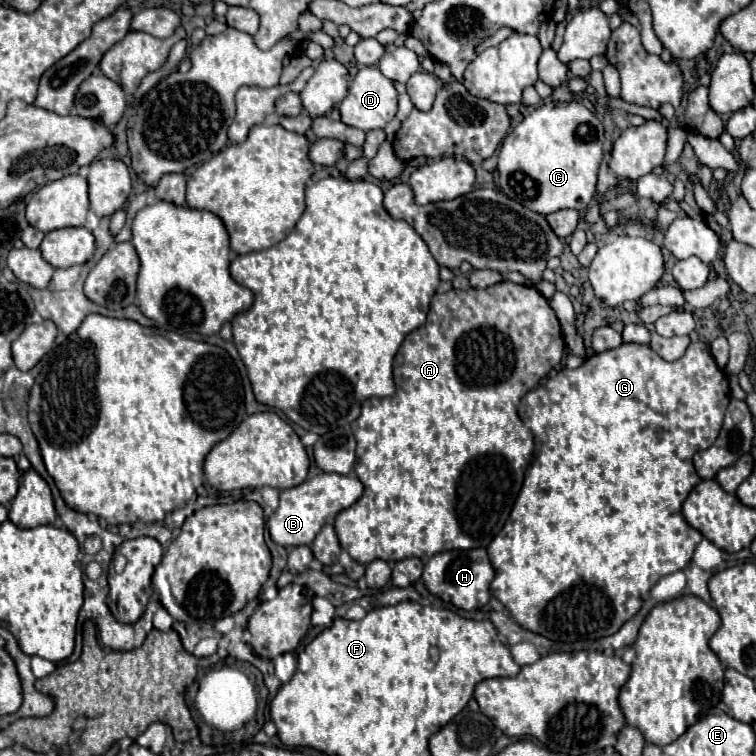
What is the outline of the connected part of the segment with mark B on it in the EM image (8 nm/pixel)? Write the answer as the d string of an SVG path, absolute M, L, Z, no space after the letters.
M320 472L314 478L302 482L300 486L288 488L280 492L280 506L274 510L274 514L268 518L268 530L272 542L280 546L310 546L320 532L320 528L332 520L338 512L352 506L364 492L362 482L350 474L326 474Z

